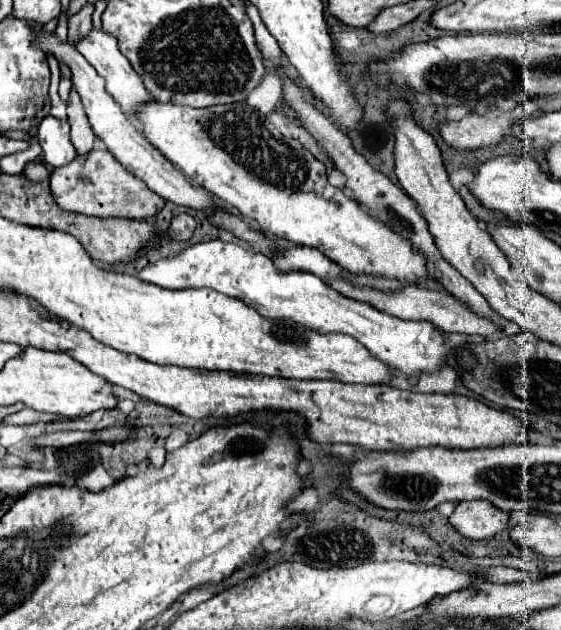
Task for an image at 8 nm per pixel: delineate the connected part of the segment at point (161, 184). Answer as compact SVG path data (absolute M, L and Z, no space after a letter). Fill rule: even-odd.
M35 29L35 35L37 35L37 45L39 45L43 51L51 51L59 61L63 61L63 63L71 69L73 85L77 87L77 93L81 95L81 101L83 101L85 113L87 113L87 117L89 117L91 129L95 131L95 135L107 145L107 149L113 153L113 157L115 157L129 173L133 173L135 177L143 179L151 191L155 191L157 195L161 195L161 197L167 199L167 201L173 201L173 203L185 205L185 207L193 207L193 209L197 209L197 211L205 211L207 215L211 215L211 213L217 209L217 203L209 197L209 193L207 193L205 189L193 187L193 185L185 179L185 175L183 175L173 163L169 163L169 161L143 137L143 133L139 131L139 127L119 109L119 105L115 105L113 97L105 91L103 79L95 73L95 69L91 69L91 65L87 65L87 61L81 57L81 53L79 53L75 47L71 47L69 43L59 43L55 35L45 35L43 29Z

